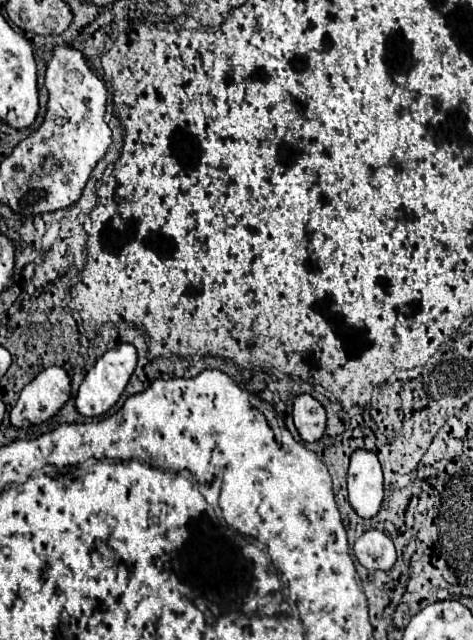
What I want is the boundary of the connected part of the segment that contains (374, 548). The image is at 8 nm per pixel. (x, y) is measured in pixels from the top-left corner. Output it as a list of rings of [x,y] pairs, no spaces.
[[[377,529],[365,531],[353,545],[357,561],[369,571],[389,571],[397,561],[397,551],[389,535]]]

